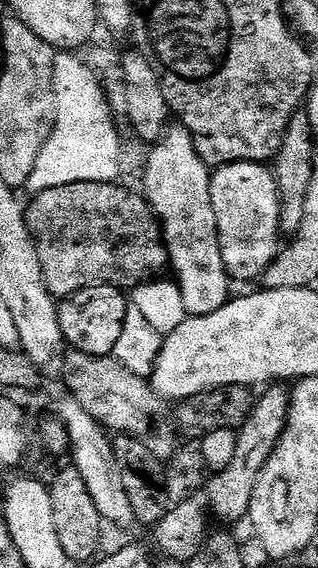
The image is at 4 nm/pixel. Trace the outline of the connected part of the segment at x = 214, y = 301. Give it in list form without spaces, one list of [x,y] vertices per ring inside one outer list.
[[[183,128],[166,129],[165,136],[148,150],[143,196],[157,214],[158,221],[161,222],[161,232],[165,234],[165,245],[169,249],[171,273],[183,295],[185,312],[191,317],[211,315],[231,300],[231,292],[229,293],[231,278],[223,263],[215,207],[211,207],[210,176],[210,166],[205,165],[203,159],[199,159],[191,135]]]

